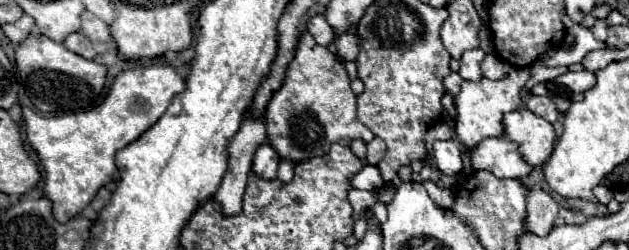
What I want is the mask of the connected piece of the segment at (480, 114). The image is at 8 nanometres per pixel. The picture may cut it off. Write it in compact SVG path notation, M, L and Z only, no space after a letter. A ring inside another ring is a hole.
M511 68L511 72L501 80L489 80L489 78L481 78L479 82L465 80L461 84L461 92L455 96L457 114L459 114L459 120L455 122L455 134L461 138L461 142L473 148L483 138L501 136L503 134L503 126L501 126L503 114L517 110L521 106L521 92L527 80L529 80L527 68Z

